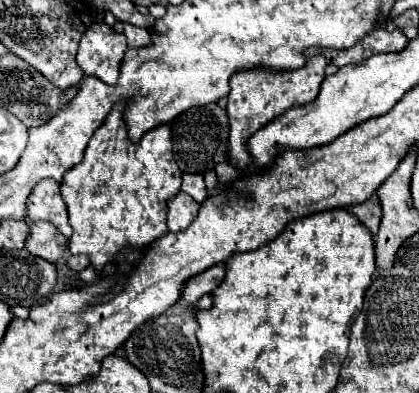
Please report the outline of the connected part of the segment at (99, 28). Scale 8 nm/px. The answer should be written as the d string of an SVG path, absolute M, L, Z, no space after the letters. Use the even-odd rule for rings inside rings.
M105 22L91 24L77 50L77 64L87 76L95 76L107 84L117 84L119 66L127 50L127 40Z

